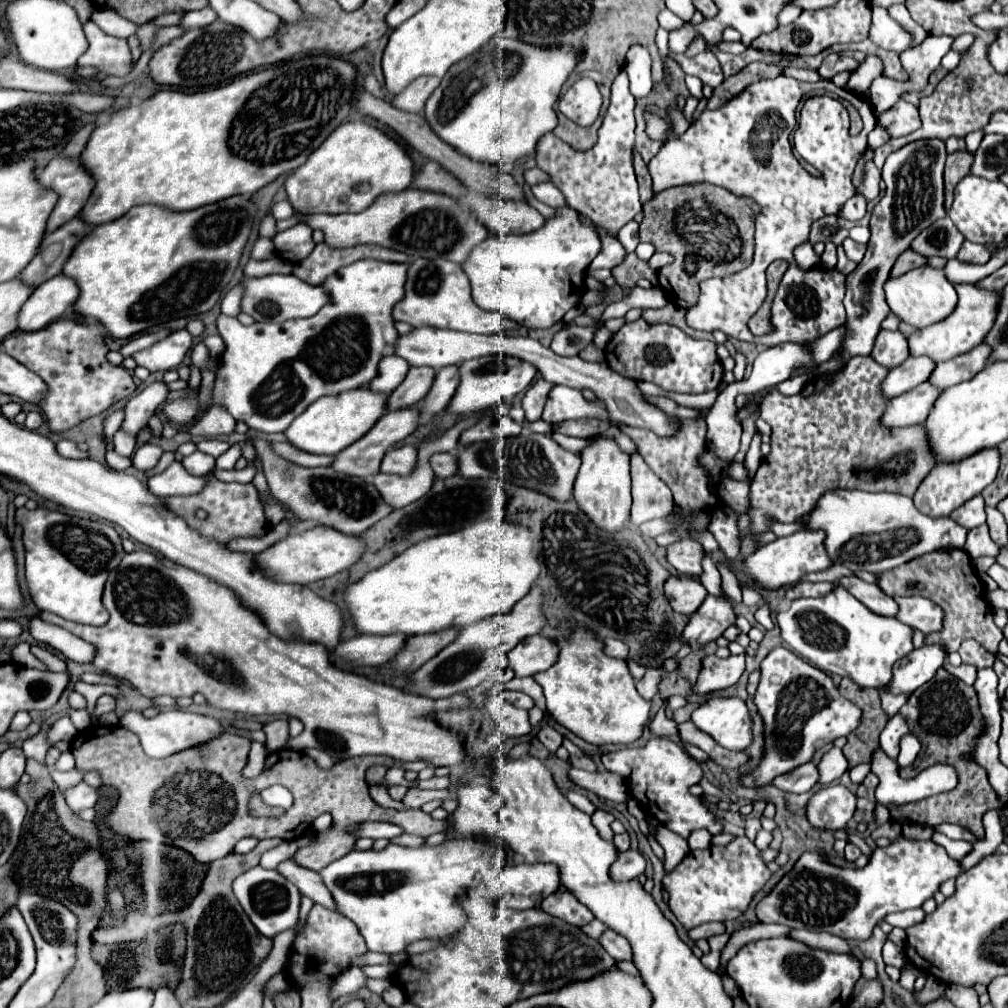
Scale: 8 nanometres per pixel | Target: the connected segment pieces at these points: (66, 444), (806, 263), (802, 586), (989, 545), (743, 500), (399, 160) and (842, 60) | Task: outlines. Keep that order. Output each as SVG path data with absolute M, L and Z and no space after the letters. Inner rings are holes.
M60 441L56 445L56 451L64 457L76 457L76 459L82 459L82 457L88 457L88 453L82 453L74 441Z
M802 243L798 249L794 249L794 261L800 269L812 269L820 265L820 255L816 255L812 243Z
M800 581L796 585L792 585L786 591L786 597L790 601L800 599L800 597L822 597L826 593L834 591L834 583L810 583L810 581Z
M980 525L968 531L968 539L964 545L964 551L974 559L974 557L982 557L982 555L992 555L996 557L1000 553L1000 547L994 545L994 541L990 541L988 535L988 525Z
M727 476L722 479L717 489L718 497L724 501L730 509L734 509L740 515L750 513L750 483L738 481Z
M348 121L332 131L308 161L286 177L284 189L298 213L360 213L382 193L408 189L412 175L412 161L394 139L364 121Z
M830 53L828 57L824 57L822 65L820 65L820 75L826 77L826 79L832 79L836 73L840 71L846 71L846 69L854 69L858 65L856 59L852 57L846 57L842 53Z

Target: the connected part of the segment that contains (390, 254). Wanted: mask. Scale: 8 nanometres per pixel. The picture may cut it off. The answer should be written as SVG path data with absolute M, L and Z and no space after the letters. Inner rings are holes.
M318 243L316 249L302 259L300 263L294 265L294 275L310 285L320 285L328 275L336 273L340 267L350 265L358 259L382 259L382 261L394 261L394 263L406 263L408 255L406 253L398 253L398 251L390 251L390 249L382 249L376 245L356 245L350 249L330 249L324 243Z

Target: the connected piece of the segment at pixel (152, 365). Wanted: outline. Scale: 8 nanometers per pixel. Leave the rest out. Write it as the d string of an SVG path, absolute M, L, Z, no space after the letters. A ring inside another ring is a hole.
M186 329L172 331L168 337L154 343L152 347L134 353L132 359L150 371L168 371L182 363L190 347L192 347L192 335Z

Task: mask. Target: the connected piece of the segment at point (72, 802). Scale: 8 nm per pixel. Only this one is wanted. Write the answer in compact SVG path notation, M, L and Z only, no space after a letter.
M92 789L92 793L66 793L66 803L74 813L86 807L94 807L96 801L98 801L96 789Z

